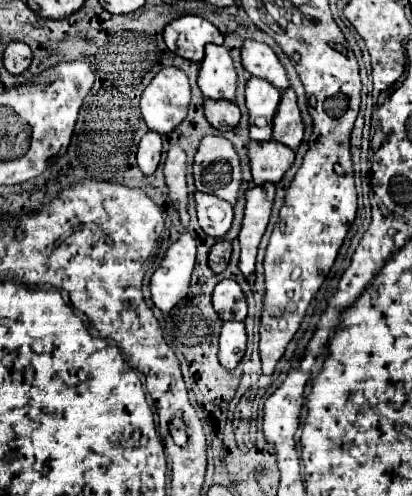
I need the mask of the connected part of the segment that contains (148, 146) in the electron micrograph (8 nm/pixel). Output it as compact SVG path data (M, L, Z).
M146 132L138 144L138 166L144 174L152 174L162 156L162 138L158 132Z

